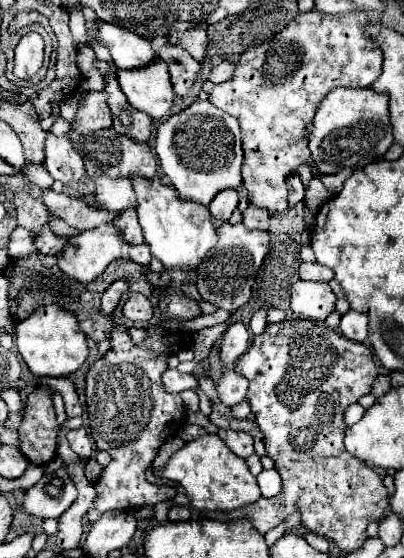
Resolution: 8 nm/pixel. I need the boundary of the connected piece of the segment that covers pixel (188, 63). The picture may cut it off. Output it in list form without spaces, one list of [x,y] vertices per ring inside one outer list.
[[[164,46],[164,48],[160,48],[158,56],[164,58],[164,62],[170,66],[174,92],[180,96],[186,96],[190,92],[190,88],[194,86],[200,70],[202,70],[202,64],[178,46]]]

